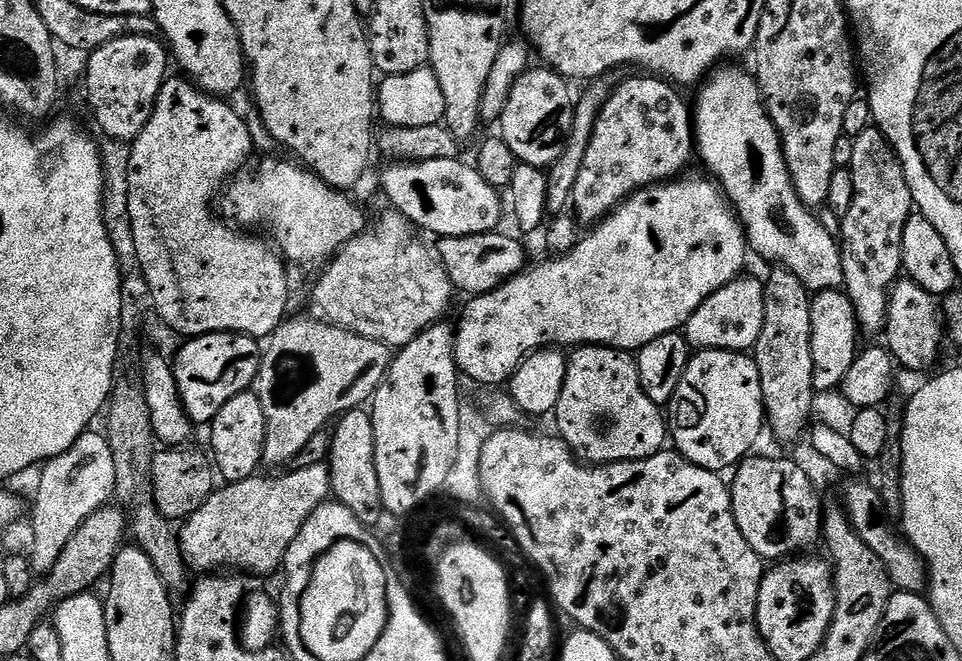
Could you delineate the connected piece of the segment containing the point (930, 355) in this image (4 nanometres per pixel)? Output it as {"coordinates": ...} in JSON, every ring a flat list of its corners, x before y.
{"coordinates":[[910,279,897,280,888,293,887,336,886,347,901,369,920,372,930,367,939,358,940,347,946,344,944,313,937,297,931,296]]}

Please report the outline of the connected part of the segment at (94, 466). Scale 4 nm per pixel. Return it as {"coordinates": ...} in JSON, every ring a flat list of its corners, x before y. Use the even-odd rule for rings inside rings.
{"coordinates":[[85,430,69,450,56,455,42,466,40,490,34,493,34,510,30,521,34,528,35,541,28,555,32,572,47,575,58,560,62,547,66,546,78,526,87,517,105,507,115,495,114,458,107,437,100,431]]}

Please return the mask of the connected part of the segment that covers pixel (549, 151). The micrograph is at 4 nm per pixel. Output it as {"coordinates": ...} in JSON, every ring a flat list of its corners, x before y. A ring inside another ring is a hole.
{"coordinates":[[547,66,539,67,529,67,514,82,510,102,506,102,506,110,498,121,498,132,504,137,506,146,514,150,519,163,548,170,566,150,574,126,576,100,565,77]]}

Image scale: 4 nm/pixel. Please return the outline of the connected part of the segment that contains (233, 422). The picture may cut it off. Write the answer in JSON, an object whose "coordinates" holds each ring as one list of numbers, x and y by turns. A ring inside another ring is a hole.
{"coordinates":[[252,390,230,398,230,402,226,402,222,410,218,410,210,425,212,431,210,456,219,479,220,476,222,478,221,481,237,484,261,471,264,464,267,425,268,419,262,410,262,402]]}

